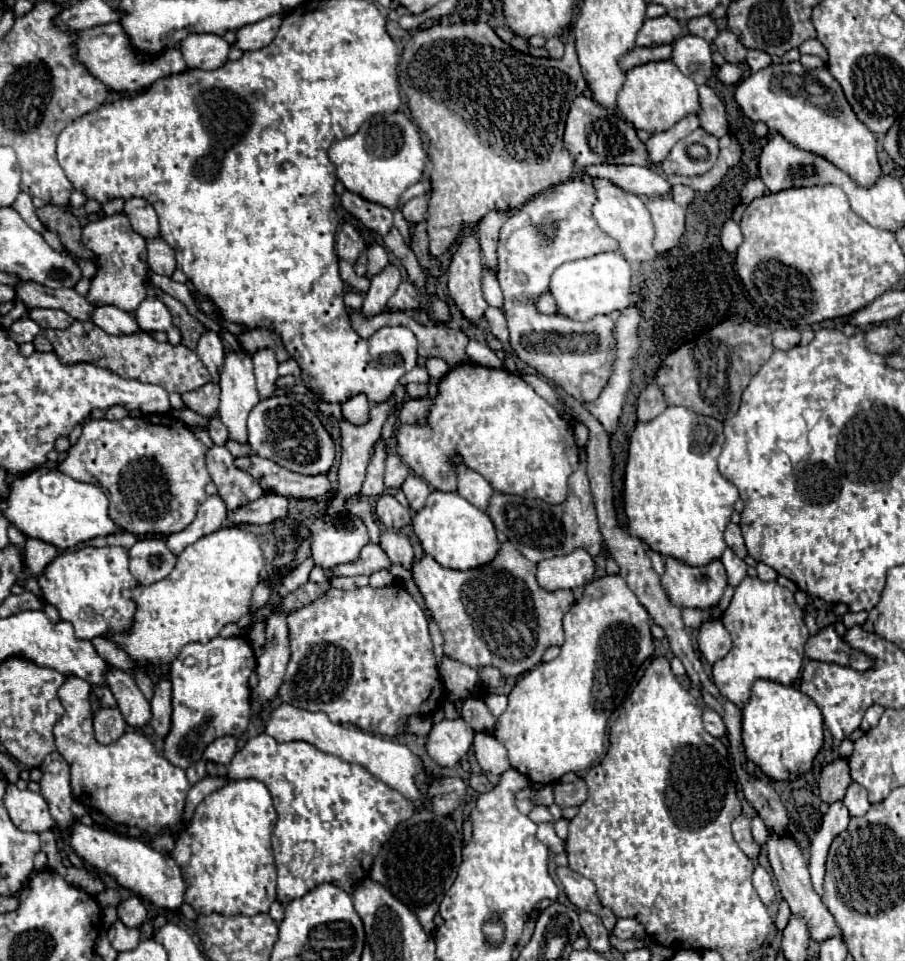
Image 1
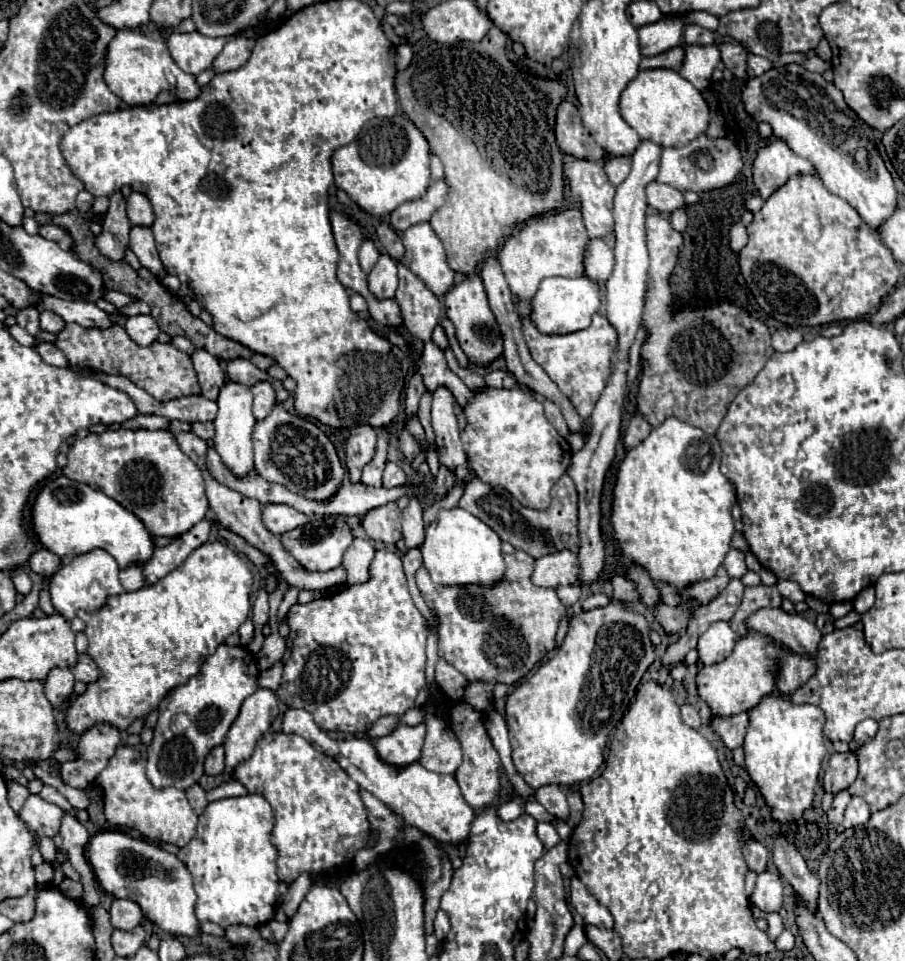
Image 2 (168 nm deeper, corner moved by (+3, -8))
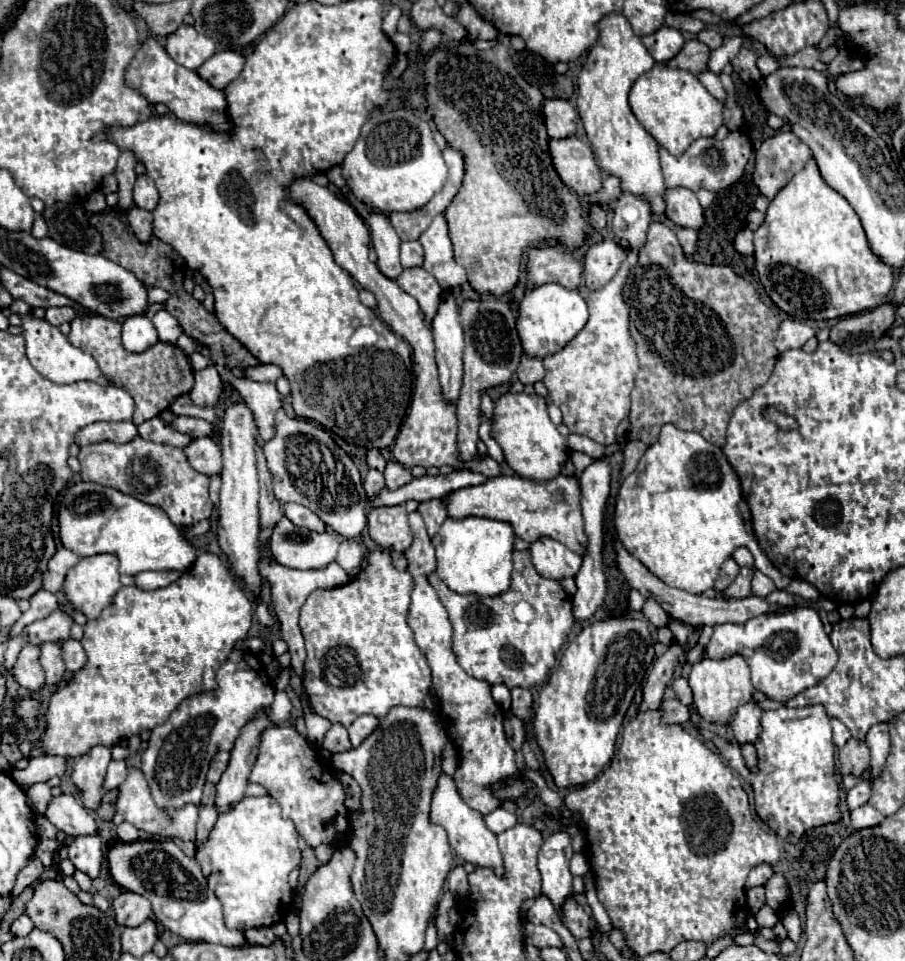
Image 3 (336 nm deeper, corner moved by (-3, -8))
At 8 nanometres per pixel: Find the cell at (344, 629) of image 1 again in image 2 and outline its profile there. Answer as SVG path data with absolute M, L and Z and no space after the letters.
M378 550L372 566L374 570L368 582L308 604L294 604L288 612L292 656L284 666L286 690L278 690L276 694L286 706L310 712L324 732L362 736L378 718L390 714L398 716L410 710L420 688L426 684L424 668L428 626L408 592L402 560L394 552Z

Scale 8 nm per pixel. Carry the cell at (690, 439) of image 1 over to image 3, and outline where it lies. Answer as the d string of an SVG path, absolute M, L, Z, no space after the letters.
M666 424L662 426L658 442L652 444L640 458L638 468L628 478L624 478L616 500L614 526L624 548L644 566L648 566L648 570L652 570L656 578L660 578L672 588L680 588L690 594L706 592L714 586L720 564L730 558L736 548L746 546L752 552L754 568L770 576L776 582L776 588L784 590L790 580L772 566L772 562L766 558L763 550L760 550L755 536L746 532L744 520L738 512L740 498L740 480L732 470L730 462L724 458L724 452L696 432L682 432L676 426Z

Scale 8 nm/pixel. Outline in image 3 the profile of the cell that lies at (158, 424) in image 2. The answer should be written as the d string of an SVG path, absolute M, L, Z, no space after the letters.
M94 422L76 434L76 444L78 446L88 446L96 442L124 444L130 442L136 434L138 428L132 422Z

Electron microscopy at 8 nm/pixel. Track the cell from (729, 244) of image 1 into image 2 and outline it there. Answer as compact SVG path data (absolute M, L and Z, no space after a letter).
M734 224L732 228L730 228L730 234L728 234L728 238L730 238L730 248L738 254L744 246L746 246L746 242L748 242L748 234L746 234L746 226L744 224Z

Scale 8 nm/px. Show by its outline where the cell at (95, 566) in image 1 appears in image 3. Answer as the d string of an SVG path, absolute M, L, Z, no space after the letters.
M96 554L90 558L82 558L66 576L64 592L74 608L82 610L88 620L94 620L100 616L100 612L112 604L116 592L122 588L120 584L120 572L118 572L118 558L114 554Z

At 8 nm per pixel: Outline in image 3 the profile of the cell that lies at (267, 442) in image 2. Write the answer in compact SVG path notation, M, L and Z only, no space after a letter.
M283 408L276 412L276 426L276 436L262 446L272 474L274 496L282 504L296 502L310 508L342 538L358 538L368 522L368 496L356 464L320 426L308 420L300 422L298 418L288 418Z

